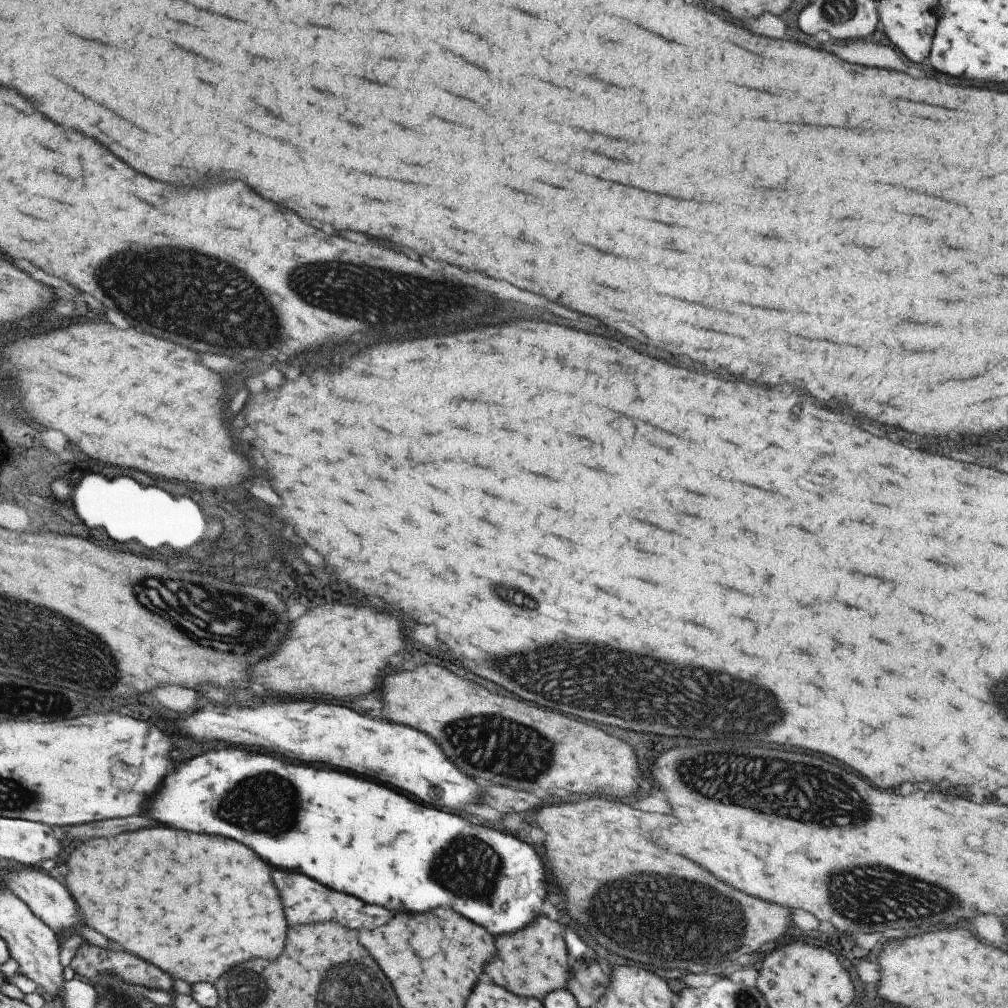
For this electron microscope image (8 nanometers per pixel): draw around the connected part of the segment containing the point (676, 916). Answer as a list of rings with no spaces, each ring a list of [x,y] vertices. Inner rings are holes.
[[[593,796],[583,802],[543,806],[533,818],[547,834],[543,848],[549,860],[549,872],[553,876],[555,870],[555,880],[563,890],[571,922],[579,926],[579,934],[587,934],[587,942],[599,942],[617,956],[647,966],[659,966],[659,970],[683,968],[691,970],[691,974],[723,974],[735,958],[763,950],[763,944],[783,936],[791,926],[791,912],[787,908],[751,898],[723,884],[693,860],[663,850],[659,834],[673,832],[673,809],[671,814],[666,815],[641,812],[610,799]]]

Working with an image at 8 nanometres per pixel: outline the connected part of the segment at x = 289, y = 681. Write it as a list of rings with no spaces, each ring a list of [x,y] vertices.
[[[331,602],[311,608],[307,614],[297,618],[295,630],[291,622],[291,634],[279,646],[279,660],[275,654],[273,658],[255,664],[251,676],[253,682],[261,682],[263,688],[289,696],[363,696],[377,688],[385,676],[385,668],[389,666],[389,656],[401,654],[403,648],[405,632],[399,618],[367,606]]]

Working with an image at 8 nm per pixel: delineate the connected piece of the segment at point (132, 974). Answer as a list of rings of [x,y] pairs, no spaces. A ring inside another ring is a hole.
[[[83,944],[79,952],[71,958],[69,966],[74,973],[89,980],[101,972],[111,972],[127,984],[139,985],[149,990],[171,989],[172,978],[165,972],[159,972],[151,964],[127,952],[111,952],[107,948],[97,948],[93,944]]]

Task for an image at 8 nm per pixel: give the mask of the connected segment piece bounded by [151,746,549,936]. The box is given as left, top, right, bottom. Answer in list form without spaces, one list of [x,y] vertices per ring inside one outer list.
[[[227,746],[209,750],[177,766],[163,780],[161,790],[155,794],[151,802],[151,818],[173,828],[183,828],[187,832],[205,832],[233,838],[251,848],[259,858],[267,860],[275,868],[291,868],[293,872],[301,872],[327,888],[351,894],[367,904],[377,904],[383,908],[387,906],[389,912],[397,912],[397,900],[401,904],[401,910],[411,914],[429,912],[433,908],[451,908],[455,914],[483,926],[487,932],[491,932],[491,936],[513,934],[529,926],[539,914],[543,914],[541,906],[549,894],[549,878],[541,866],[541,858],[529,844],[509,834],[485,826],[471,826],[457,814],[421,806],[413,800],[407,800],[403,794],[389,790],[383,784],[365,778],[361,780],[351,774],[345,776],[345,772],[327,768],[311,768],[309,764],[295,766],[293,762],[279,762],[275,760],[275,756],[263,756],[259,752],[247,752],[243,748]]]

